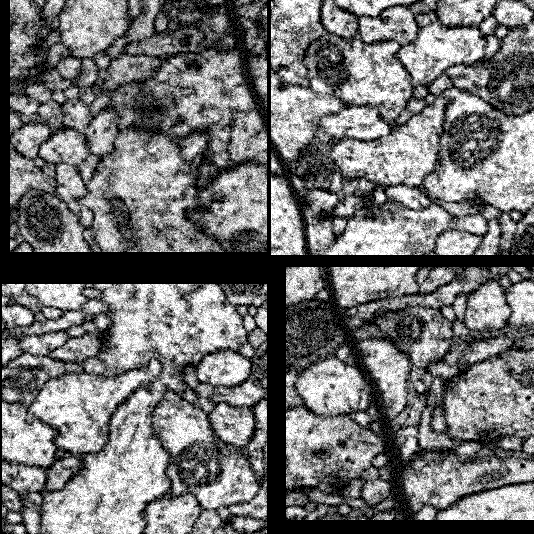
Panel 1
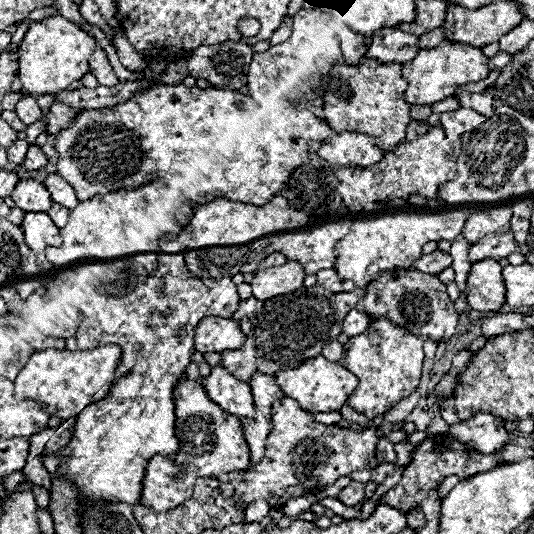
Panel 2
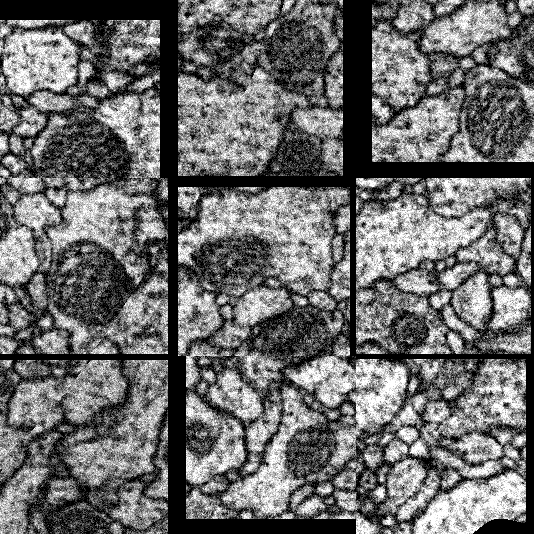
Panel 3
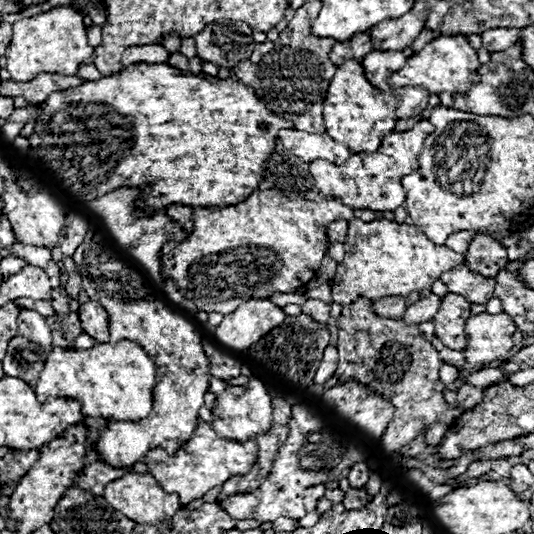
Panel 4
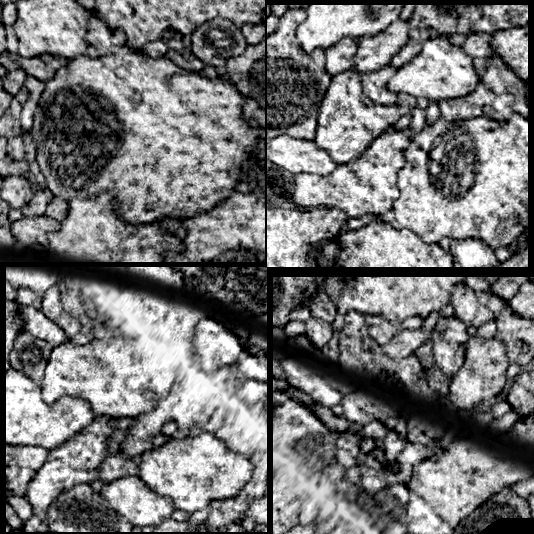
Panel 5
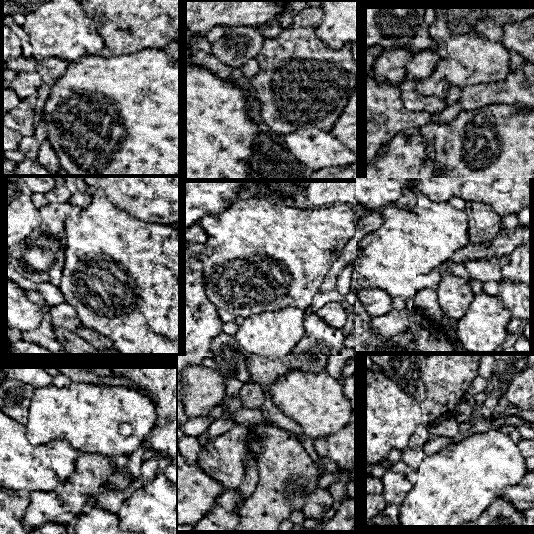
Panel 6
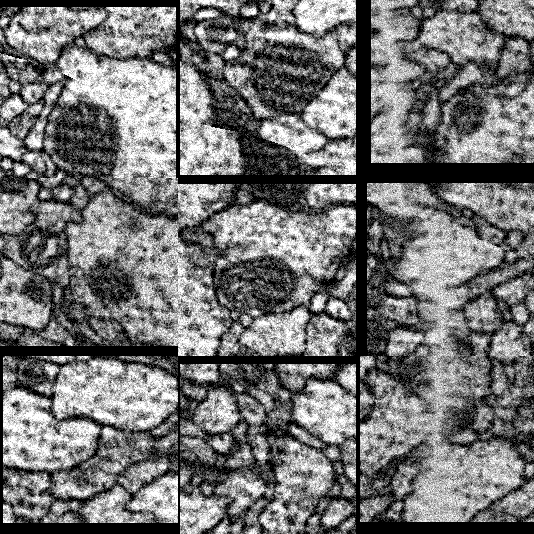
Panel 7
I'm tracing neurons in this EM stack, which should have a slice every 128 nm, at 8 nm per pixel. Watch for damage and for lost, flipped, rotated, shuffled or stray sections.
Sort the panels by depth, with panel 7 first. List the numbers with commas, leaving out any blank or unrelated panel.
7, 6, 5, 4, 3, 2, 1

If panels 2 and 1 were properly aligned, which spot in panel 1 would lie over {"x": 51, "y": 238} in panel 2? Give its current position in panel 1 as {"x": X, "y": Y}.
{"x": 82, "y": 189}

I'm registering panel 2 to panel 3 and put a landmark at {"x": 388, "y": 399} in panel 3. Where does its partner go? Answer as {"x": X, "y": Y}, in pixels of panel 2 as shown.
{"x": 403, "y": 383}

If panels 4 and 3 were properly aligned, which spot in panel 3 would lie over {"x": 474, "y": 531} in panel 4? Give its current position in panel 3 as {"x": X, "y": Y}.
{"x": 484, "y": 509}

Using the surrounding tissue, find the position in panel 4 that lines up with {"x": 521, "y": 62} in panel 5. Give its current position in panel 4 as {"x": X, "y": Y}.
{"x": 529, "y": 60}

